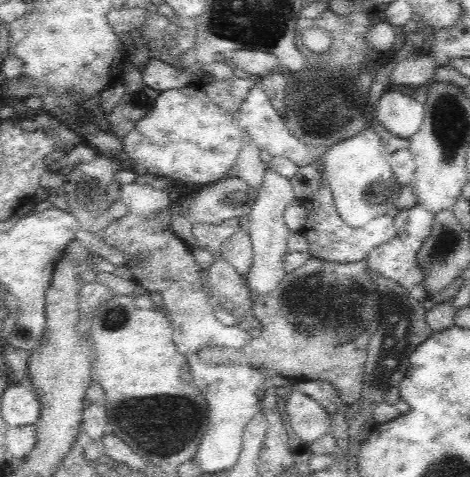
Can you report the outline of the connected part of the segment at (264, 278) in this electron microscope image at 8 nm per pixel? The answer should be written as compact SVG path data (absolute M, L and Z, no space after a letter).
M266 169L254 206L252 206L249 216L244 221L244 224L248 226L251 247L253 248L251 267L244 276L252 296L270 294L283 280L285 275L284 256L286 256L287 252L286 244L288 244L288 239L293 233L287 227L283 214L286 206L294 198L290 179L285 178L272 169Z

